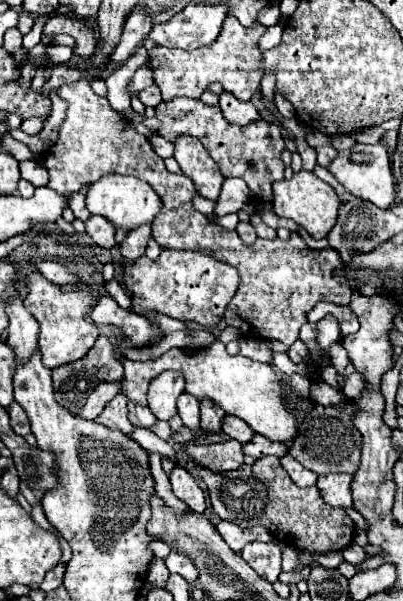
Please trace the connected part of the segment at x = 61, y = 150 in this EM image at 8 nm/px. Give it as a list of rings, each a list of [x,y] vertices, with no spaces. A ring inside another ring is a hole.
[[[89,80],[63,84],[57,94],[67,102],[67,118],[59,128],[55,144],[43,154],[43,168],[49,172],[49,188],[65,194],[79,192],[83,186],[105,174],[129,174],[145,180],[163,200],[165,210],[153,220],[153,238],[161,248],[199,250],[231,264],[239,272],[239,290],[225,310],[229,326],[239,328],[247,338],[281,340],[291,346],[299,338],[299,328],[307,322],[307,312],[317,302],[347,304],[351,288],[339,280],[339,254],[333,248],[313,250],[299,234],[291,234],[289,242],[261,240],[245,244],[237,232],[225,230],[193,208],[195,184],[185,174],[169,174],[163,158],[159,158],[147,136],[135,132],[129,120],[111,108],[107,98],[97,96]],[[219,250],[219,254],[215,254]],[[333,272],[337,272],[333,276]]]

